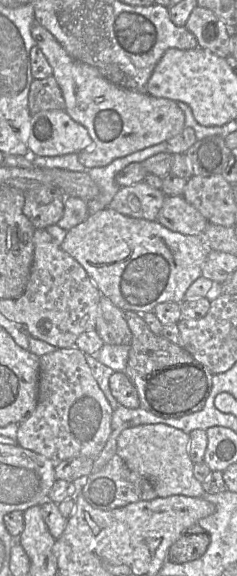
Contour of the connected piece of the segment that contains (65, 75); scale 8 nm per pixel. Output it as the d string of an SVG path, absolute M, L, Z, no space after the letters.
M36 20L31 26L31 34L53 70L52 76L65 101L65 112L87 129L92 140L92 146L88 150L77 153L79 162L86 169L104 167L116 159L167 142L185 128L184 113L175 101L111 83L96 68L71 57Z

